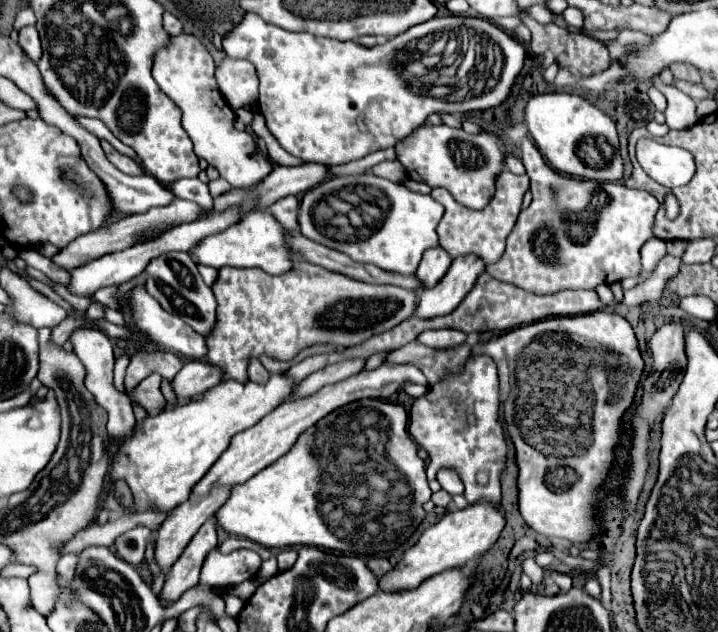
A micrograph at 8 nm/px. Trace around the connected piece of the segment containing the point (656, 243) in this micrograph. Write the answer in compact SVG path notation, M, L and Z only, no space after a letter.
M656 237L649 239L640 251L642 268L651 273L657 266L657 262L666 254L667 246L665 241Z

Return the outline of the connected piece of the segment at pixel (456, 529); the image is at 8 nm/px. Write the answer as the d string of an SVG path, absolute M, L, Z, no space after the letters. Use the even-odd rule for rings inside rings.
M479 500L463 510L447 512L435 526L427 528L421 534L419 542L403 554L401 562L379 580L381 590L387 588L389 592L397 592L397 590L415 588L427 576L433 576L433 574L449 570L449 568L467 566L469 562L473 562L475 556L485 554L497 542L503 526L505 526L503 510L487 500Z

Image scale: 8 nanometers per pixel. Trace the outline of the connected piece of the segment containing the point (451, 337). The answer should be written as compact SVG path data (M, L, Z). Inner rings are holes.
M443 328L443 330L421 332L417 342L431 346L431 348L453 348L453 346L463 344L465 340L467 340L465 332L459 332L459 330L453 330L453 328Z

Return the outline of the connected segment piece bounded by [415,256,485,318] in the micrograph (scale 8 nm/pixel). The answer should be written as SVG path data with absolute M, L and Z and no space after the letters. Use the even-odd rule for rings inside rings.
M461 256L459 260L453 260L449 272L439 280L439 284L419 294L415 316L447 316L455 306L459 306L459 302L475 286L475 280L483 272L485 264L477 256Z

